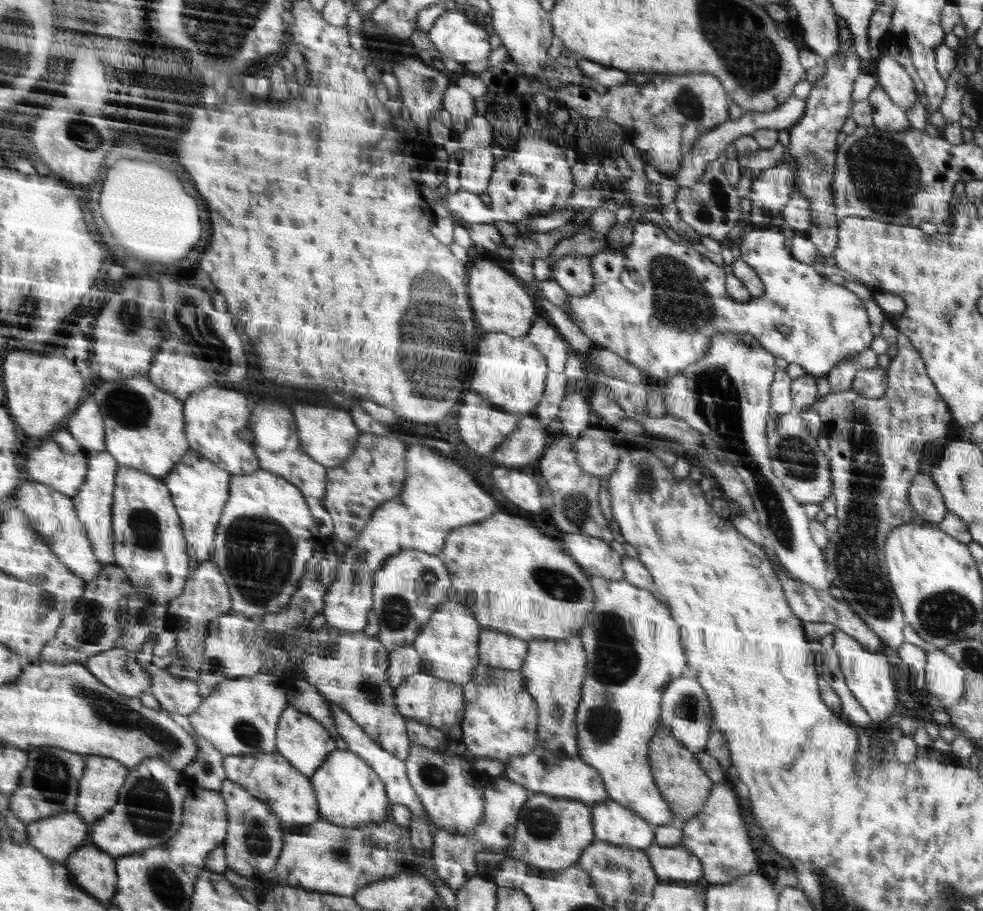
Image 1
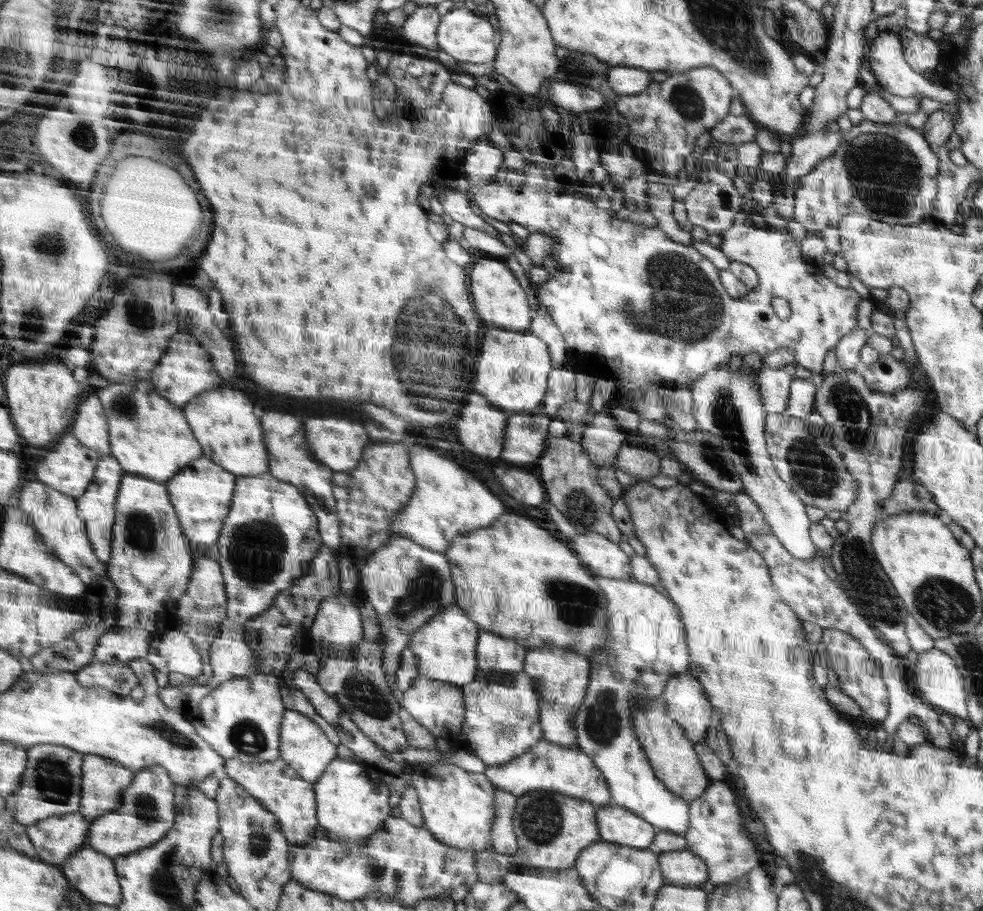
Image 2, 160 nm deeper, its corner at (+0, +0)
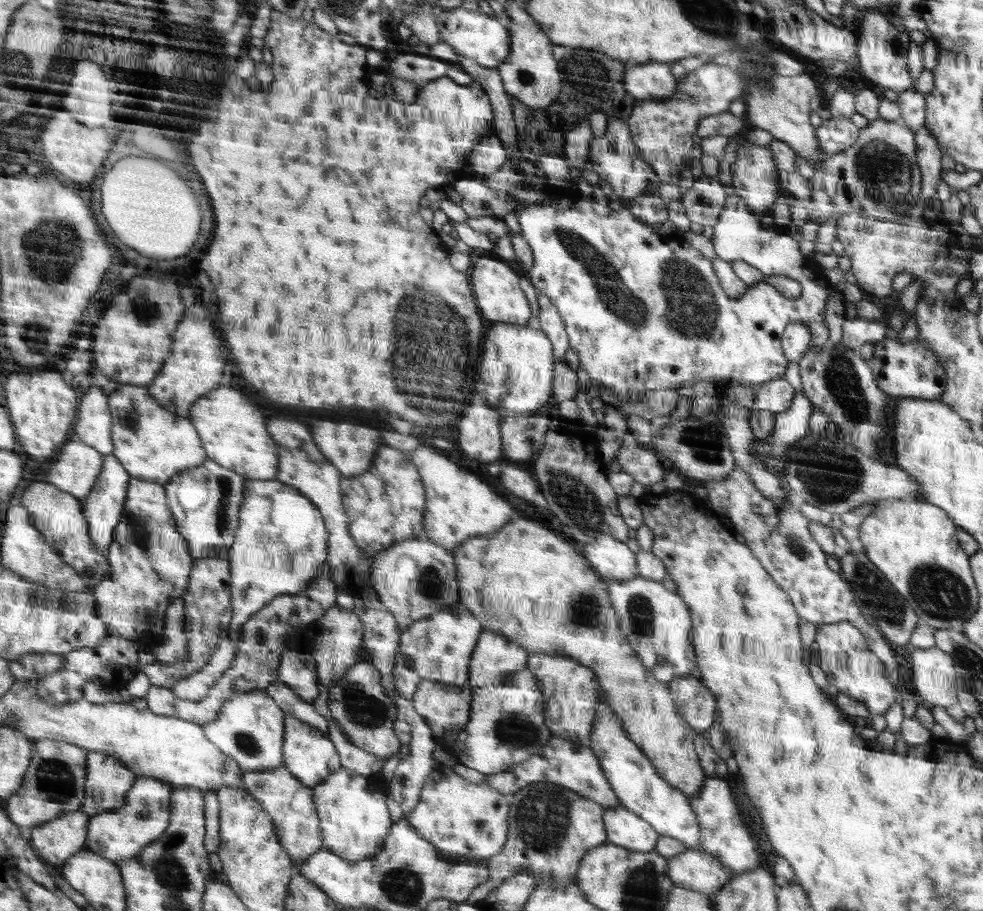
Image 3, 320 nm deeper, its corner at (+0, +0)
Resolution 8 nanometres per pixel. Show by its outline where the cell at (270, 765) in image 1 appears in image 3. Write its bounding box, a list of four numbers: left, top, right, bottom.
[240,765,322,867]

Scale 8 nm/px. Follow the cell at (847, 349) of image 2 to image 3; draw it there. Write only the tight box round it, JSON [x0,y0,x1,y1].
[841,317,889,350]

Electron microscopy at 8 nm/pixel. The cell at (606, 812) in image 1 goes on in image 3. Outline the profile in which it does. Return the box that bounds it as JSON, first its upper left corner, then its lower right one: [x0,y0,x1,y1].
[605,806,659,852]

